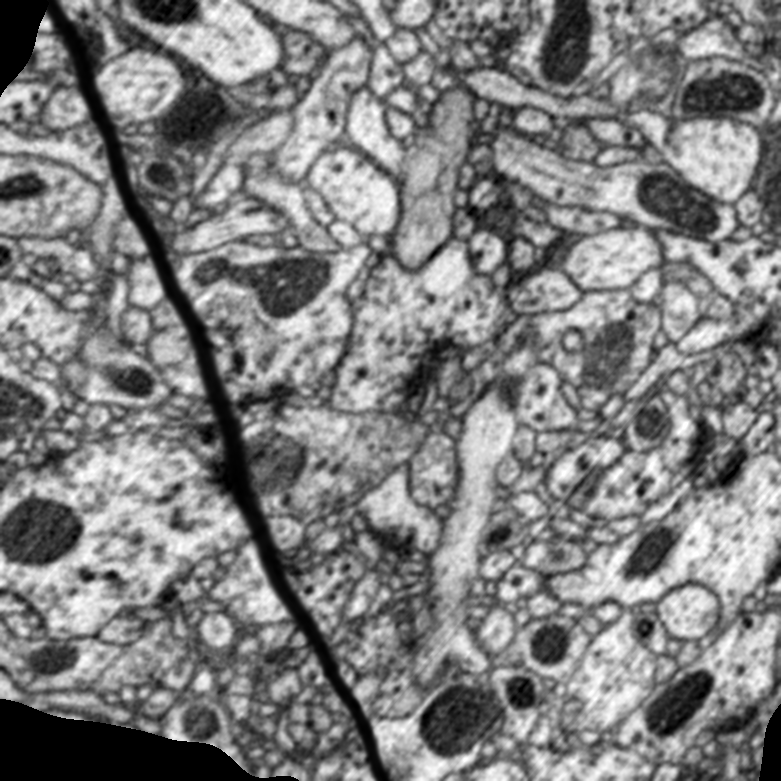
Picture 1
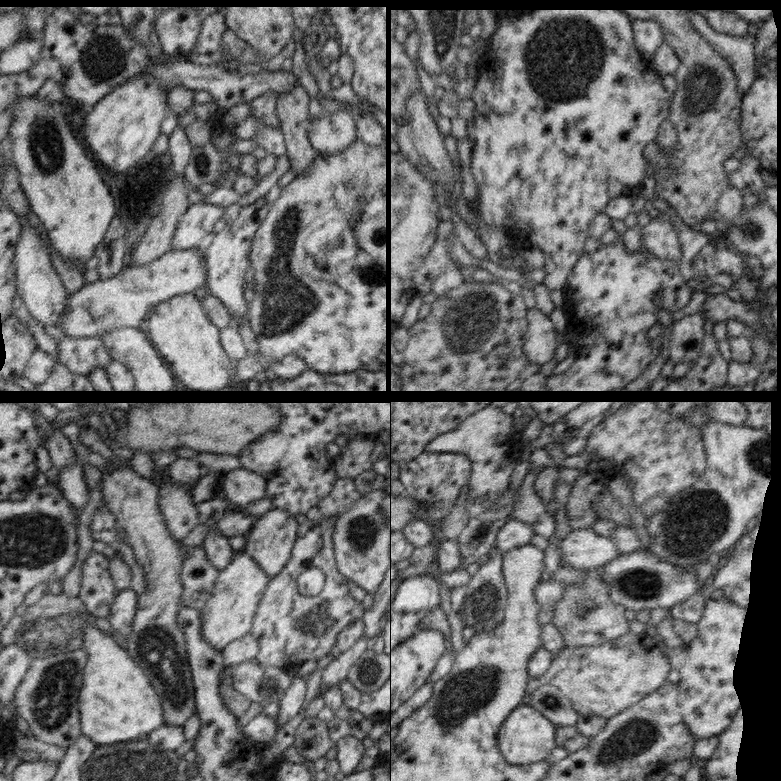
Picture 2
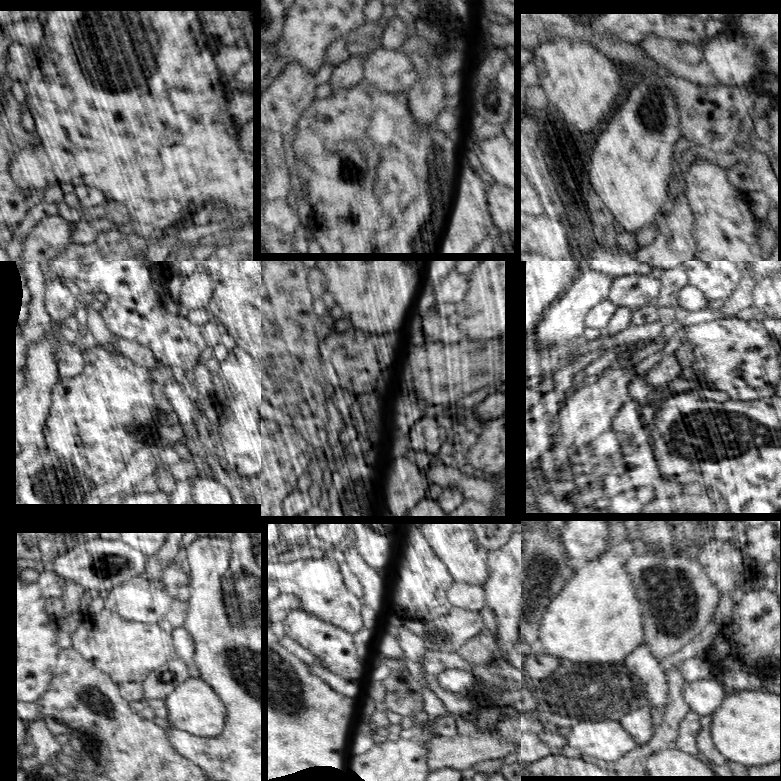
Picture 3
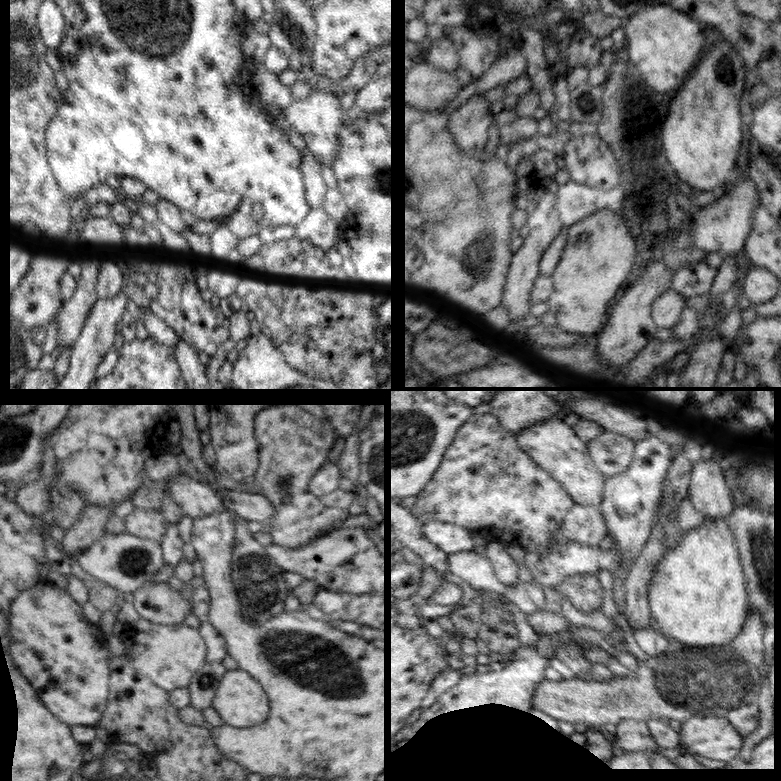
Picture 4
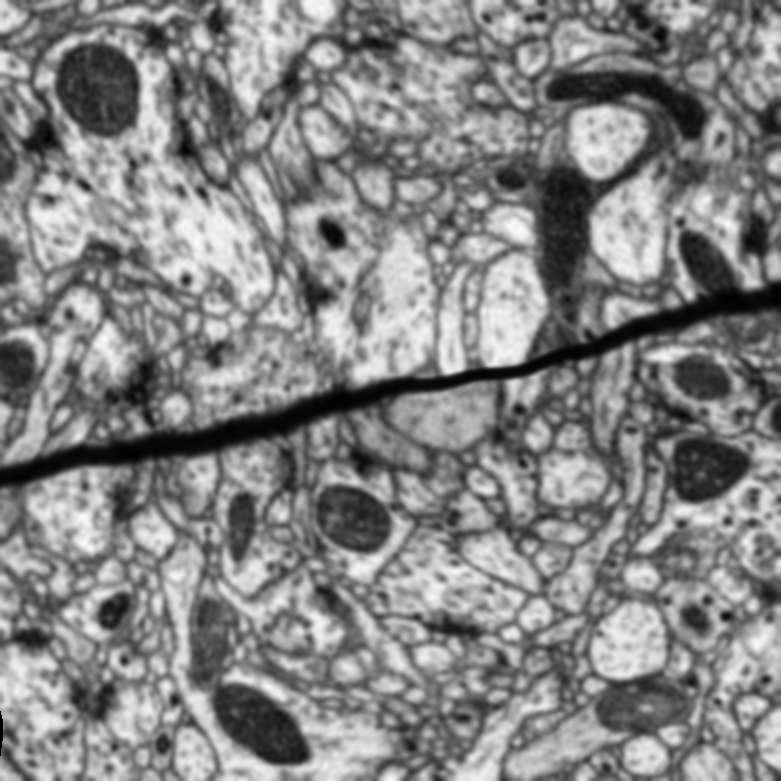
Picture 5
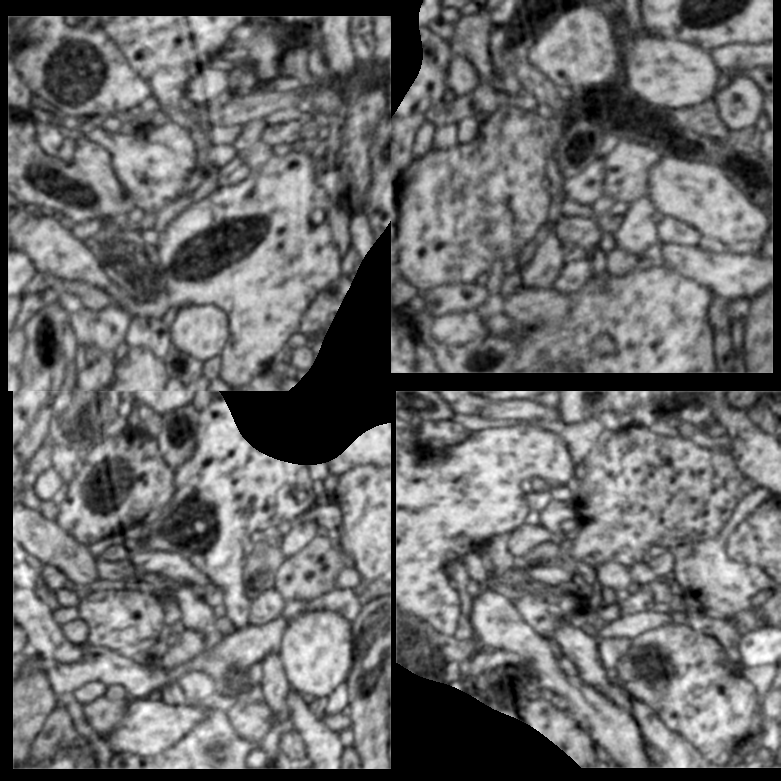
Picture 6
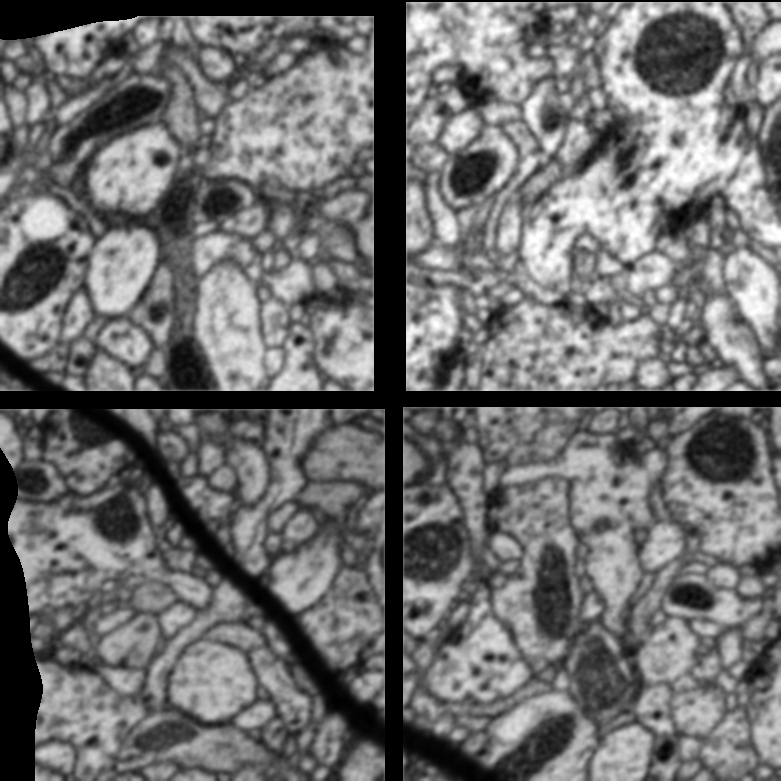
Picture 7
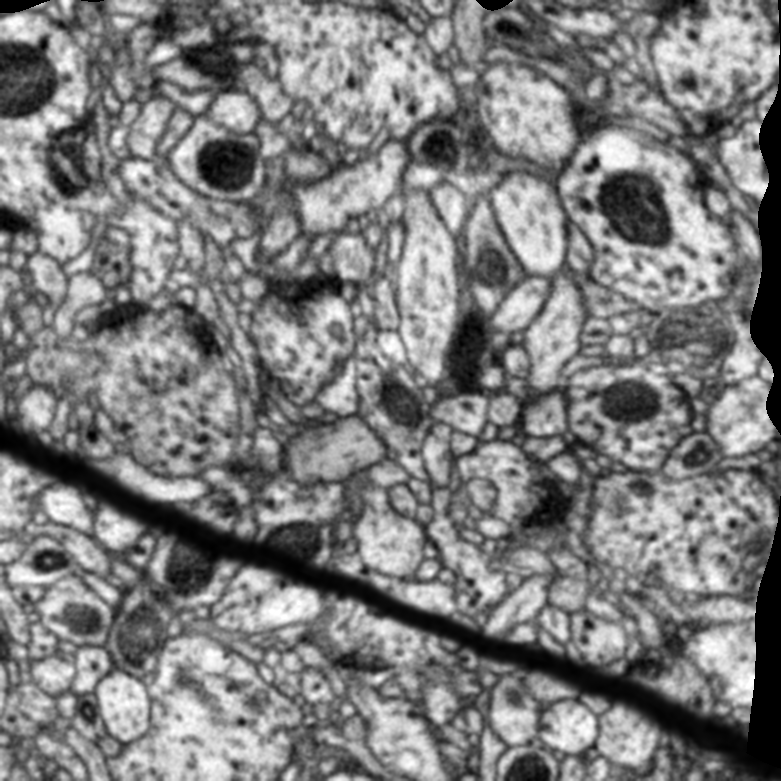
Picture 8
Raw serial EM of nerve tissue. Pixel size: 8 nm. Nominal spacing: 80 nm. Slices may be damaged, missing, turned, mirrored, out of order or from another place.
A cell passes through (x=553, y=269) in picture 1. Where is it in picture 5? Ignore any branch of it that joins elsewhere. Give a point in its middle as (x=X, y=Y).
(x=468, y=514)

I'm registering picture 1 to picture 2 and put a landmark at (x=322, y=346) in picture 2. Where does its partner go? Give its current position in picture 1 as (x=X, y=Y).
(x=325, y=324)

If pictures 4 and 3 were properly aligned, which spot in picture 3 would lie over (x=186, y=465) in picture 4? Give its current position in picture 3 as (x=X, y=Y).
(x=188, y=457)

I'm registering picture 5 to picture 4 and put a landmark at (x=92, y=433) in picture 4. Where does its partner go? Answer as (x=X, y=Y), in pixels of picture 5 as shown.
(x=60, y=481)

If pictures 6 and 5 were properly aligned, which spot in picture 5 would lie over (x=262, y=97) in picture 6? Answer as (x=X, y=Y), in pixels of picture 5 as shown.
(x=428, y=675)

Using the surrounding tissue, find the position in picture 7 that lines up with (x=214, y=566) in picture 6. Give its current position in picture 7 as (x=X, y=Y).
(x=151, y=550)

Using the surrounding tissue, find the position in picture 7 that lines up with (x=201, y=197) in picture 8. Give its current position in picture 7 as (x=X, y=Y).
(x=498, y=202)

